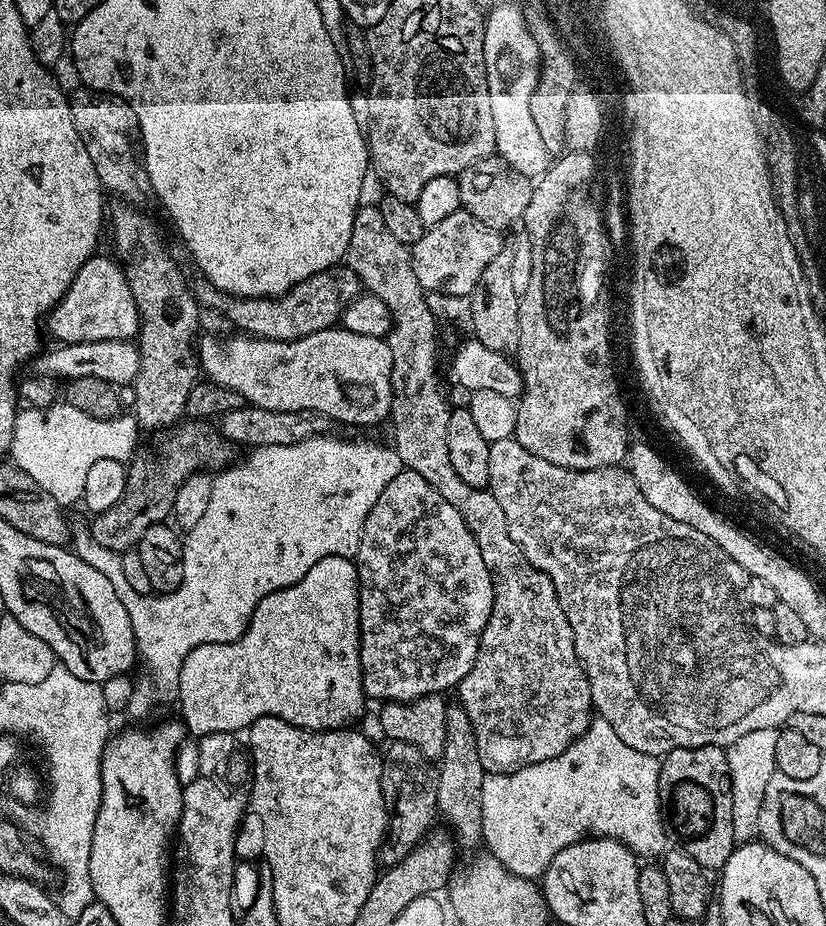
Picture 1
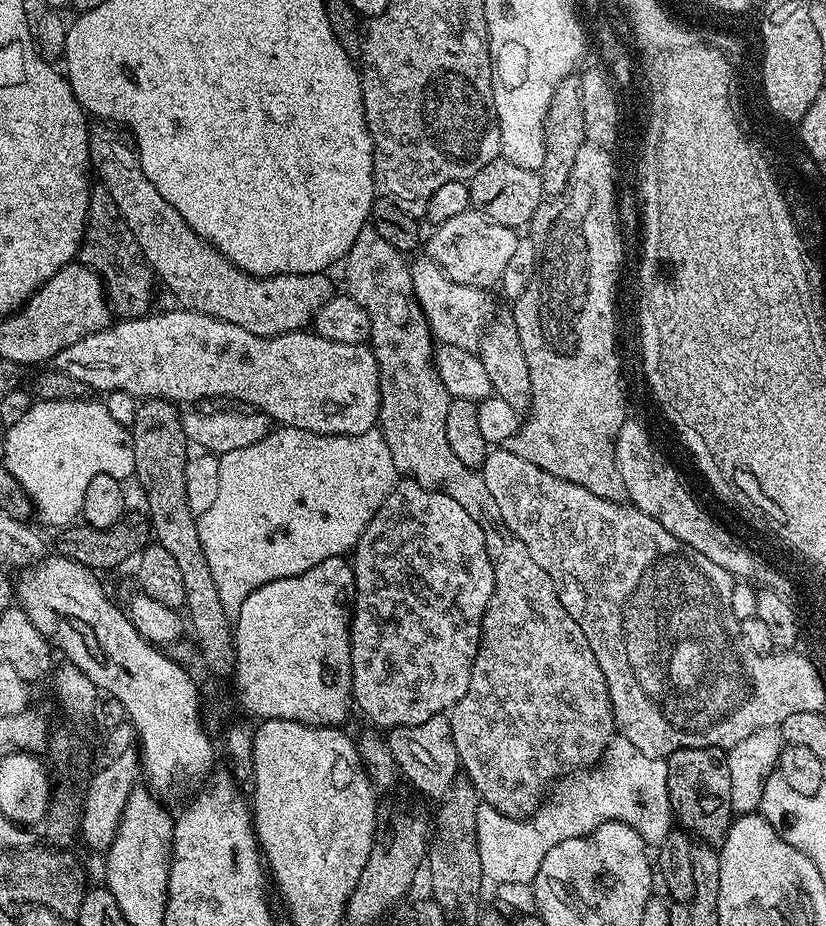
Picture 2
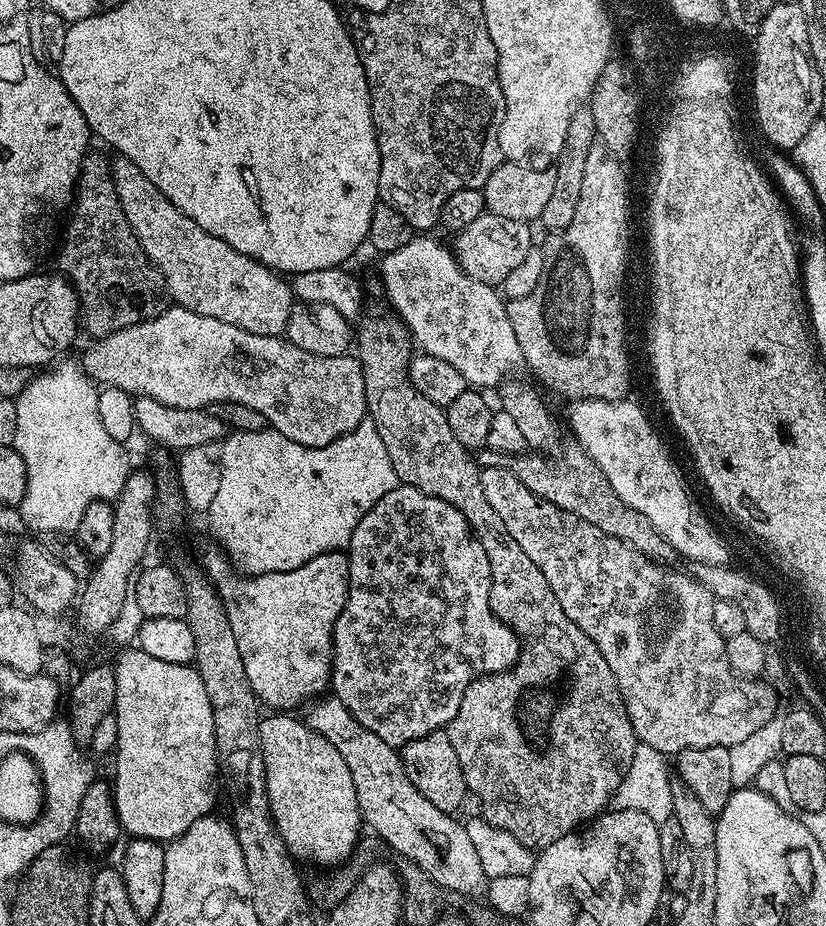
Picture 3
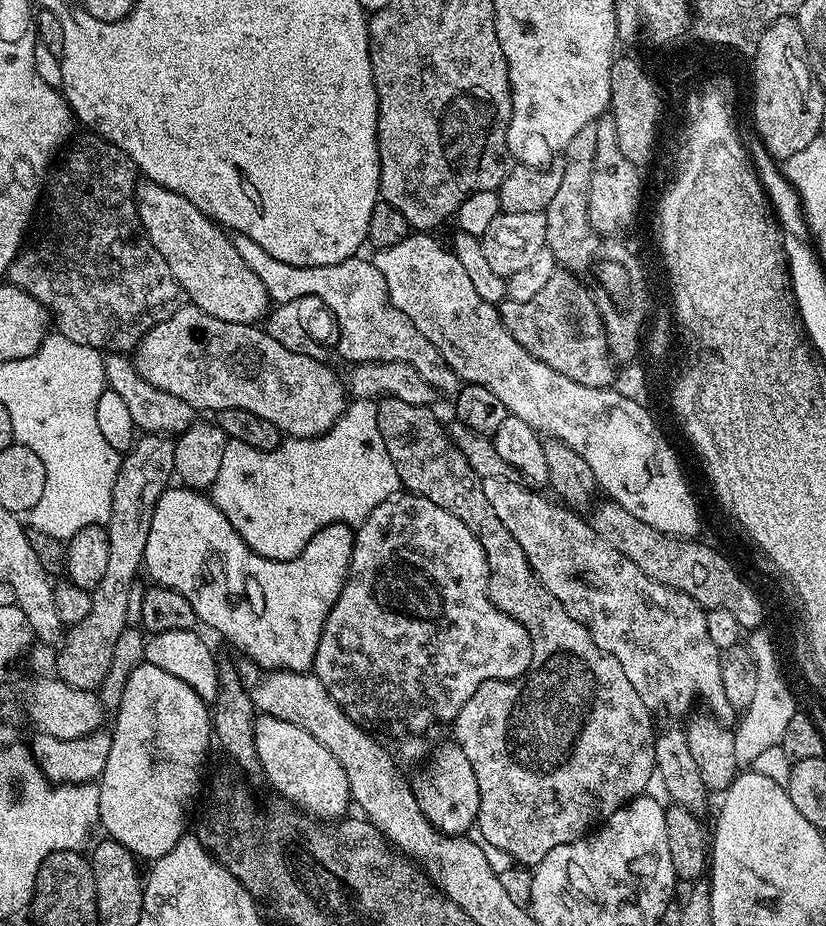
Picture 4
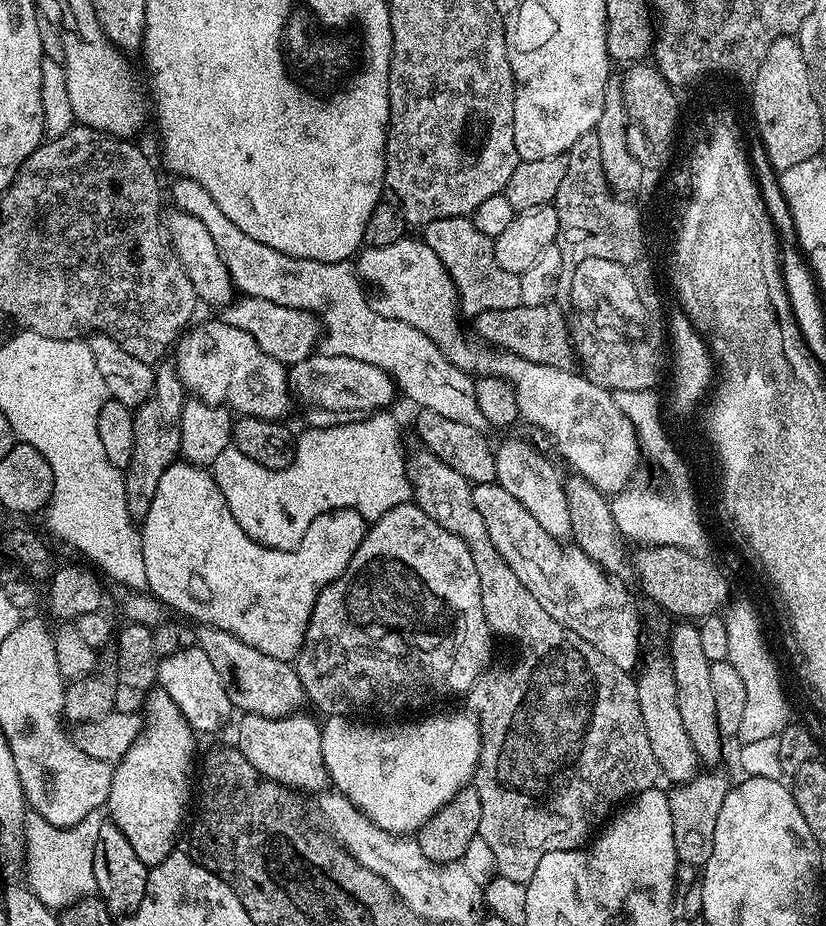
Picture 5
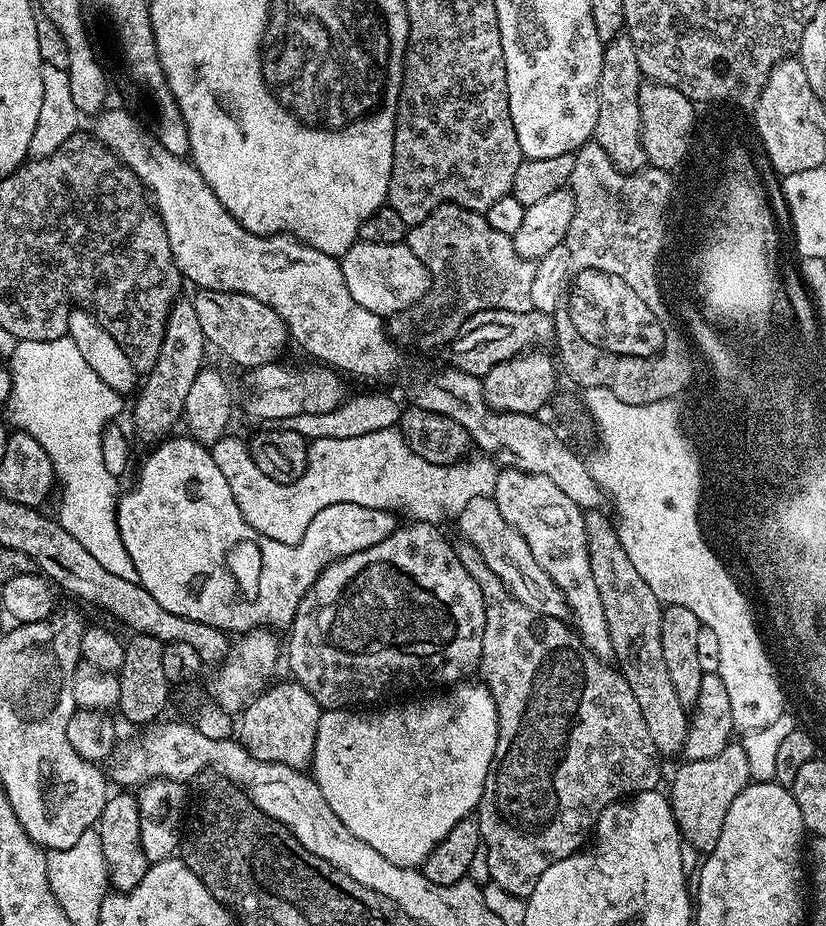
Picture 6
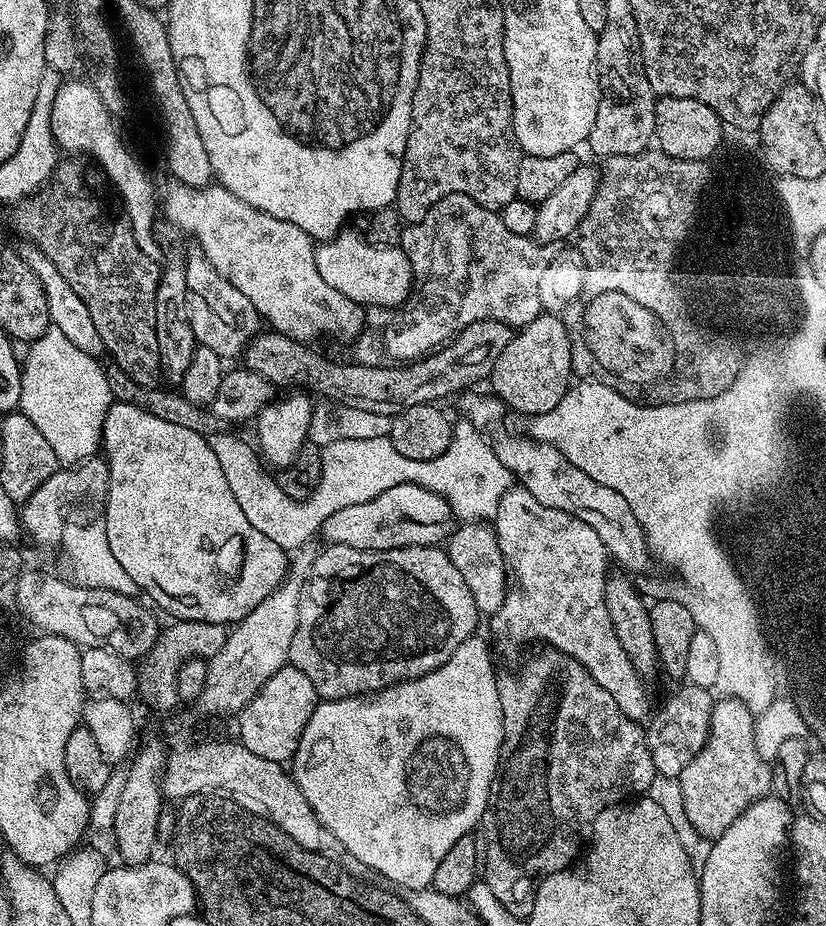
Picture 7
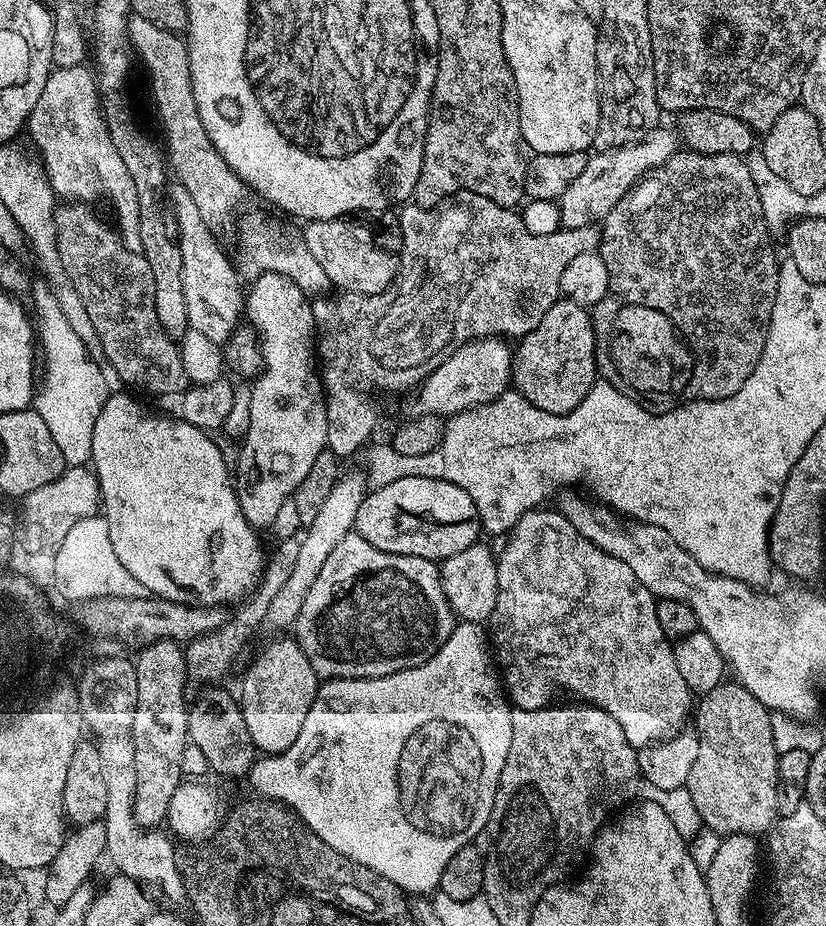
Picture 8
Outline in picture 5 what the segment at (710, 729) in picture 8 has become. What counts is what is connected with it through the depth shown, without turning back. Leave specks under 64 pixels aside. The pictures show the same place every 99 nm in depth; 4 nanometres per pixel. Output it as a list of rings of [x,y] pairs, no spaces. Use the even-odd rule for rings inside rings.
[[[720,770],[701,771],[690,782],[675,785],[668,792],[670,818],[674,822],[674,850],[681,865],[703,866],[710,854],[714,854],[714,829],[718,827],[718,810],[722,810],[722,802],[726,802],[730,787],[730,780],[716,771]]]

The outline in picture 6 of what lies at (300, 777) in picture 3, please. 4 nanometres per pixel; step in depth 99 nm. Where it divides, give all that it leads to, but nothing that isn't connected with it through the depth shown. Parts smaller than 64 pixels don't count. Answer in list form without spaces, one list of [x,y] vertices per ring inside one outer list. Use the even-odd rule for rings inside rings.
[[[291,678],[285,680],[285,684],[265,687],[239,713],[238,739],[251,756],[262,762],[278,762],[282,766],[304,770],[312,763],[314,738],[322,709],[310,690]]]

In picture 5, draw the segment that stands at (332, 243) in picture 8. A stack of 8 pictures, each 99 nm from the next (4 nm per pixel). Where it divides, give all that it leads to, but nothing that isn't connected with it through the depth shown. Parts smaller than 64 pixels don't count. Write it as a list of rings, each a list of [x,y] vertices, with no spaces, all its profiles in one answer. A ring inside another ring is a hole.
[[[405,238],[394,242],[394,246],[382,246],[381,248],[370,248],[365,247],[363,251],[359,253],[358,261],[358,272],[365,281],[373,280],[376,283],[376,288],[380,293],[374,296],[374,307],[378,314],[382,314],[386,318],[394,318],[395,320],[401,320],[406,322],[410,326],[414,326],[418,330],[422,330],[422,334],[426,334],[433,340],[434,343],[440,347],[442,354],[446,354],[446,358],[450,358],[450,362],[454,362],[454,366],[458,366],[462,371],[475,374],[477,377],[482,376],[502,376],[507,380],[509,386],[514,390],[516,395],[516,401],[518,402],[518,410],[520,411],[520,420],[523,423],[533,424],[536,428],[541,428],[550,439],[556,440],[556,448],[558,451],[564,455],[564,460],[566,463],[572,467],[571,471],[573,473],[585,476],[592,485],[594,485],[597,490],[605,494],[615,494],[617,492],[623,492],[625,488],[629,487],[630,480],[628,476],[632,476],[636,472],[636,467],[639,466],[640,460],[642,461],[642,449],[640,446],[640,439],[636,437],[636,428],[630,422],[630,418],[623,412],[618,405],[616,405],[616,396],[609,392],[608,389],[598,386],[594,382],[590,382],[587,376],[581,374],[579,371],[568,372],[567,367],[556,368],[553,364],[535,364],[530,362],[526,358],[522,358],[518,354],[513,352],[505,352],[503,348],[498,348],[495,346],[489,346],[487,343],[481,342],[479,339],[471,338],[468,340],[468,336],[464,333],[464,328],[460,325],[460,319],[462,319],[462,313],[460,311],[460,295],[456,293],[456,287],[454,282],[450,278],[450,274],[446,270],[446,266],[442,264],[438,258],[438,254],[434,254],[434,250],[430,250],[430,246],[424,243],[423,239],[416,238],[416,240],[411,240],[411,238]]]

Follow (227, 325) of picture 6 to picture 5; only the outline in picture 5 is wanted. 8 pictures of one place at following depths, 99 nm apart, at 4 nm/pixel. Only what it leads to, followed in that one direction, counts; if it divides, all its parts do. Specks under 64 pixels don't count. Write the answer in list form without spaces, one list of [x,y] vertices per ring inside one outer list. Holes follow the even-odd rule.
[[[241,295],[223,309],[222,319],[225,324],[244,330],[250,338],[254,338],[254,342],[258,342],[263,352],[286,366],[302,362],[313,355],[322,335],[322,325],[315,312],[278,306],[278,302],[270,302],[266,298]]]

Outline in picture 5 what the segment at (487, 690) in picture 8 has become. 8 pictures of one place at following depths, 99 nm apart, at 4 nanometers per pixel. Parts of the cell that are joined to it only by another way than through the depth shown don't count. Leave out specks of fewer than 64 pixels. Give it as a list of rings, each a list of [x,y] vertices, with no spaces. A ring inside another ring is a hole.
[[[471,715],[465,716],[428,716],[425,720],[416,720],[413,724],[396,724],[393,728],[371,728],[371,723],[357,722],[347,716],[330,716],[323,721],[320,737],[322,738],[322,758],[326,762],[328,779],[331,787],[339,795],[347,796],[355,808],[359,808],[365,816],[371,818],[382,830],[393,834],[416,834],[431,816],[438,814],[442,806],[449,804],[463,788],[473,783],[476,765],[480,763],[480,726]]]

